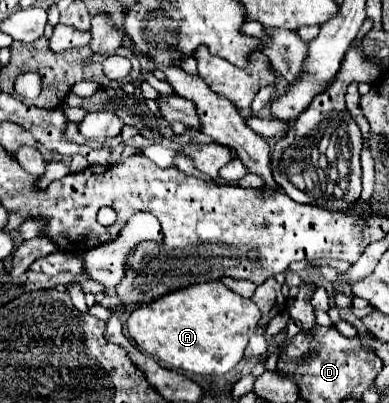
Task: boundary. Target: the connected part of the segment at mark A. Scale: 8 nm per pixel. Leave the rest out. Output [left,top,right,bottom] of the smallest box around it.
[127,281,259,375]

